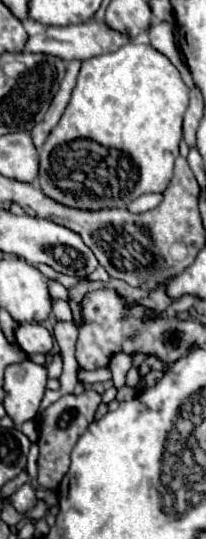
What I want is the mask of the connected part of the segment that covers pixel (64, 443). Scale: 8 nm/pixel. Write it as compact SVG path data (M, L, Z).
M84 390L78 396L76 394L64 394L58 402L48 406L40 414L40 418L38 418L40 456L38 456L38 476L36 476L40 486L52 490L60 484L62 476L68 472L68 466L70 466L70 452L72 452L74 444L78 442L78 438L82 436L82 432L94 420L94 414L96 414L96 408L100 406L100 402L102 402L102 396L98 392Z

